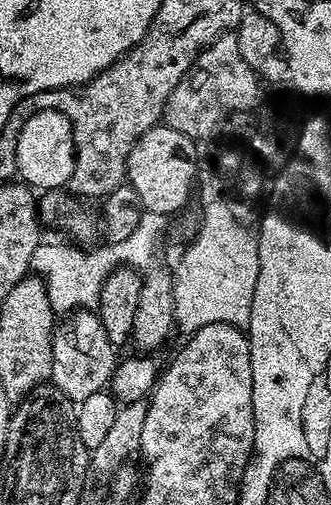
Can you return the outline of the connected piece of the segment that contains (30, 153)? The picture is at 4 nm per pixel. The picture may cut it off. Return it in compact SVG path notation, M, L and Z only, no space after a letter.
M40 107L20 125L16 173L24 185L37 192L64 189L76 166L75 137L68 117L51 107Z

